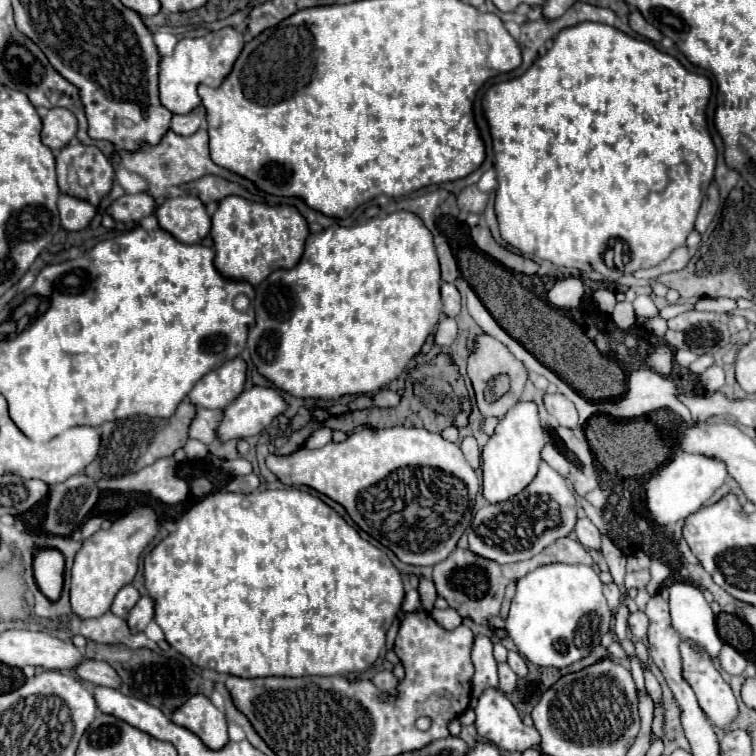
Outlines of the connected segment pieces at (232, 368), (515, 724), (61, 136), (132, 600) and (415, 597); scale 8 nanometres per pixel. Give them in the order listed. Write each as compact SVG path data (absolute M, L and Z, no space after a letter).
M233 358L205 374L189 392L189 400L199 408L221 410L233 402L245 386L245 362Z
M487 688L475 706L475 714L477 732L493 742L499 750L525 752L527 748L541 746L537 728L523 724L519 712L501 690Z
M51 108L43 118L41 140L51 150L65 148L69 140L77 134L77 118L67 108Z
M123 586L123 588L117 592L117 596L115 596L113 604L111 604L111 612L113 612L115 616L119 616L119 618L125 618L125 616L129 614L129 610L137 604L139 596L141 596L141 594L139 594L133 586Z
M409 590L403 598L401 612L419 612L419 610L425 610L423 604L421 604L421 596L419 596L417 590Z

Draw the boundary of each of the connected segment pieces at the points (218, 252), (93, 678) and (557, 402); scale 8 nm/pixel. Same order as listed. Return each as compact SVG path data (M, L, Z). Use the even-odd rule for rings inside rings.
M239 196L221 200L213 214L211 238L215 250L215 268L229 280L245 280L259 286L273 270L289 270L301 260L303 244L309 236L307 222L291 206L253 204Z
M83 660L81 664L77 664L75 674L85 680L85 682L93 682L97 686L109 686L109 688L117 688L119 680L117 680L117 672L113 672L113 668L105 662L99 660Z
M561 392L555 394L545 394L543 396L543 404L547 408L547 412L561 424L567 428L575 428L577 426L577 410L573 406L573 402L563 396Z

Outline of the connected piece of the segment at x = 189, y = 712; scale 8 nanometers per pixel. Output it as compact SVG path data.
M203 694L187 698L187 702L175 708L171 720L195 732L203 740L203 744L213 750L219 750L227 744L225 714L217 706L213 706L213 702Z

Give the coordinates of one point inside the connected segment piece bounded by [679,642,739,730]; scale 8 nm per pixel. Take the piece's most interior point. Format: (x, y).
(716, 698)

